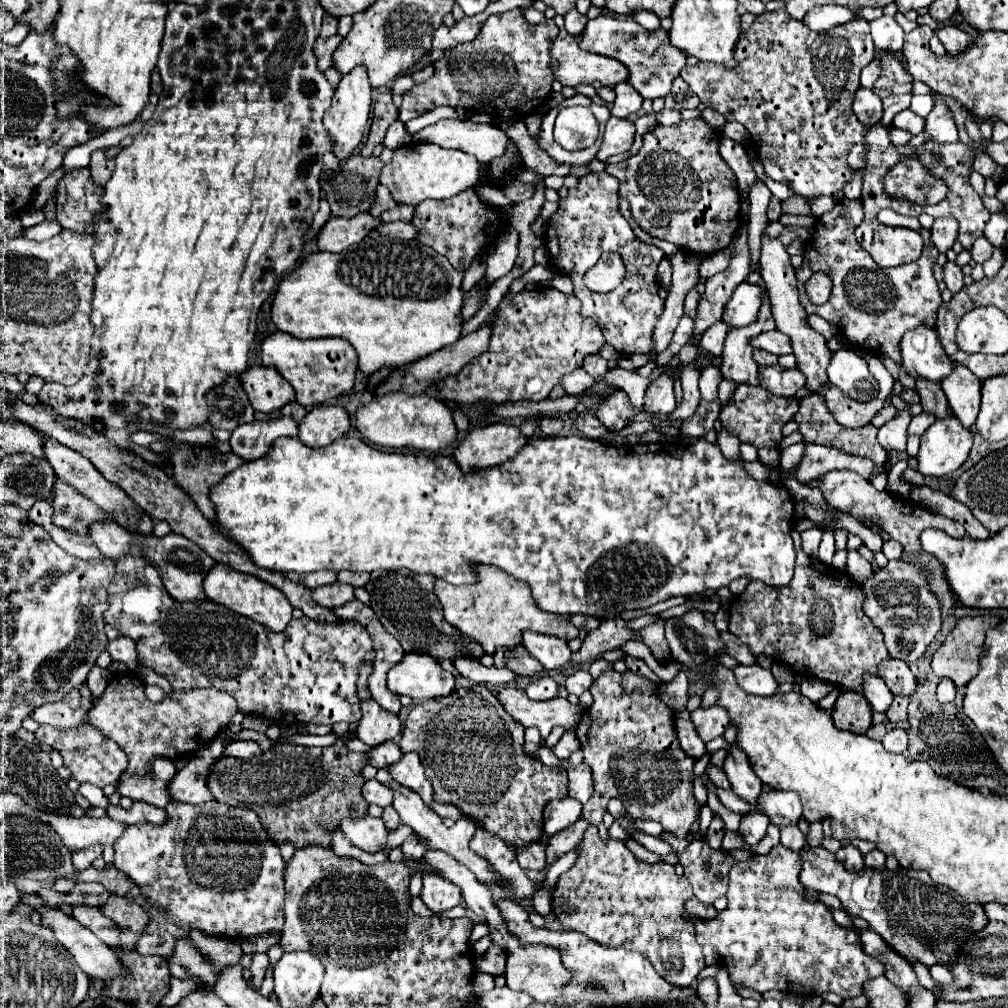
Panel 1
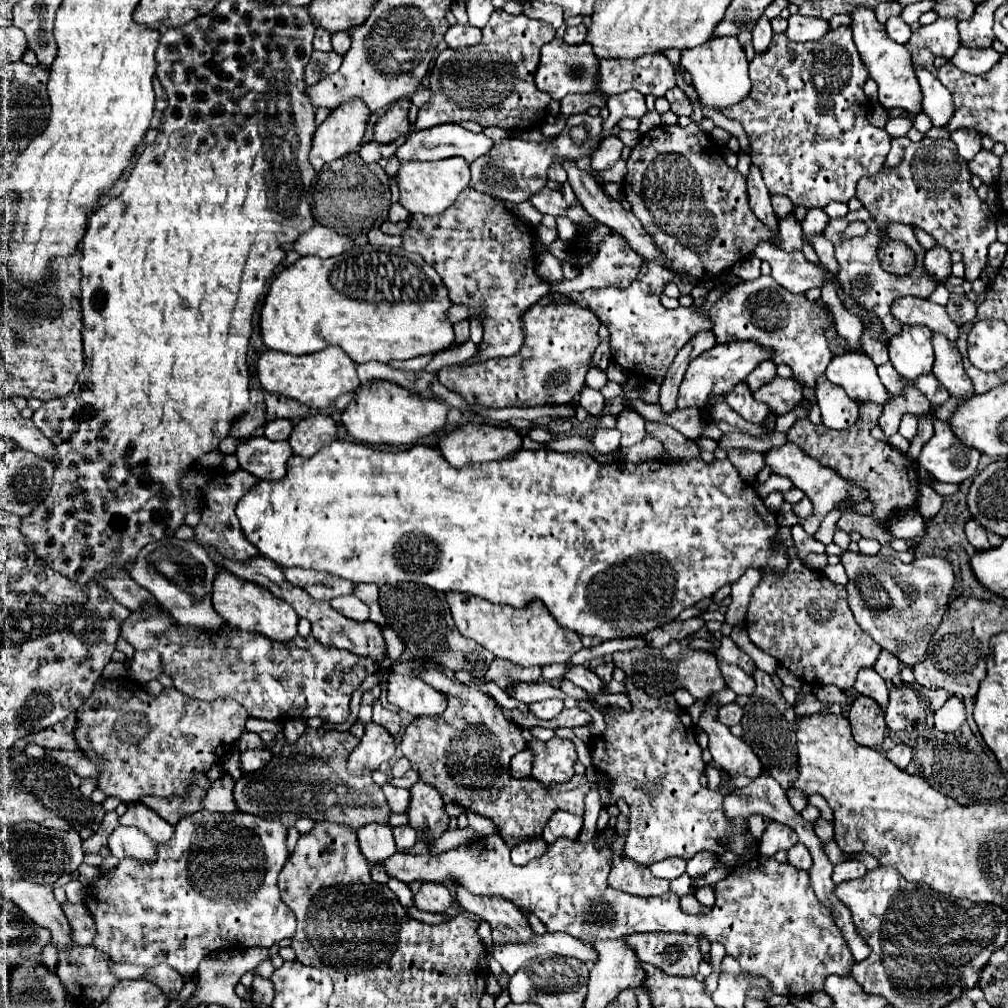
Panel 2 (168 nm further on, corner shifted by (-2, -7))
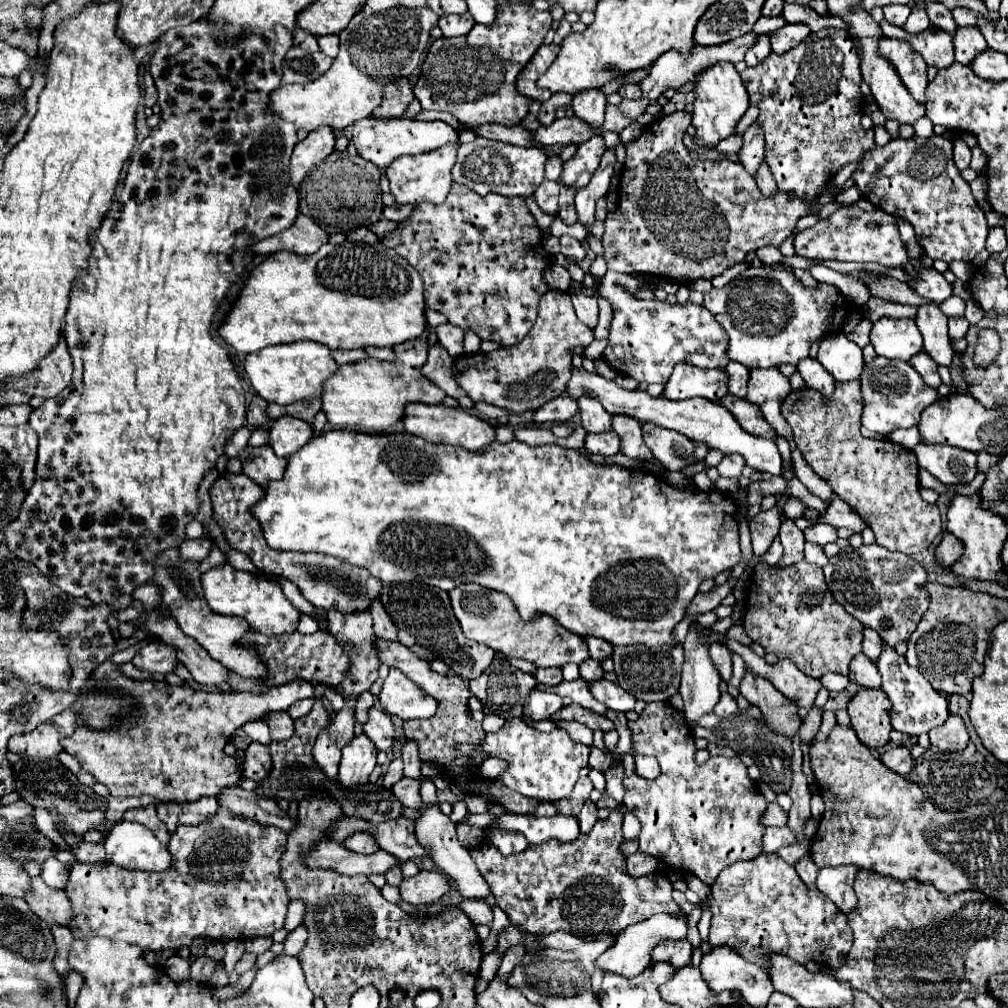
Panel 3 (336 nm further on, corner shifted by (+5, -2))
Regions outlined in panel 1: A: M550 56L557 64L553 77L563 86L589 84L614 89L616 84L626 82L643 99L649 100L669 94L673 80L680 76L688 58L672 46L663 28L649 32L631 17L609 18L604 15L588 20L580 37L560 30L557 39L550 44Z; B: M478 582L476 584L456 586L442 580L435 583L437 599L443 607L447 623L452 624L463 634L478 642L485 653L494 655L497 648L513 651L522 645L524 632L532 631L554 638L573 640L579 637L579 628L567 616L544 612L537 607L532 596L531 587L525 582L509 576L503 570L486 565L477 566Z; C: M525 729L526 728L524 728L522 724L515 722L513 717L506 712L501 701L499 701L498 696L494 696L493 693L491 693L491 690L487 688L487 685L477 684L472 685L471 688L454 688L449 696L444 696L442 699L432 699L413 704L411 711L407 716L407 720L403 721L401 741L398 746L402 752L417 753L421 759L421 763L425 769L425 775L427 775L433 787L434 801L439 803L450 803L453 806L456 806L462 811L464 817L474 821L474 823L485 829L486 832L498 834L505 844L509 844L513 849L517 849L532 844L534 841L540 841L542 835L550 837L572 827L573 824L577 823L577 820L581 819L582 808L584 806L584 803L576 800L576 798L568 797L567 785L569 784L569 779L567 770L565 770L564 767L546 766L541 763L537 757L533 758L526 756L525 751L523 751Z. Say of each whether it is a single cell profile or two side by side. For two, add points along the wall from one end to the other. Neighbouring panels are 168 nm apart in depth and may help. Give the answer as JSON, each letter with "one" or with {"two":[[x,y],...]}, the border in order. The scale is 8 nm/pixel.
{"A":{"two":[[580,37],[581,48],[606,55],[619,62],[627,72],[626,81]]},"B":"one","C":{"two":[[567,797],[552,799],[544,806],[542,813],[542,830],[544,834]]}}

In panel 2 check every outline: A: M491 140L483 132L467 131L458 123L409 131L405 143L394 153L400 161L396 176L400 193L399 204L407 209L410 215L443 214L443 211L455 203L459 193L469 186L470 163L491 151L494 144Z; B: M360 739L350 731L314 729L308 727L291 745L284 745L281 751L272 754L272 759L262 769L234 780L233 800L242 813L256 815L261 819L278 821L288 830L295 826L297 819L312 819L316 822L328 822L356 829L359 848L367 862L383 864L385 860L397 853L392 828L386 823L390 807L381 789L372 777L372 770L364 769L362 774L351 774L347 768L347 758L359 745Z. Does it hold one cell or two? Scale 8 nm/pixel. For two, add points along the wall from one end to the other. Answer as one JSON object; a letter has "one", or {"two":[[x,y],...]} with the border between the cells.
{"A":{"two":[[400,162],[435,160],[458,155],[462,156],[469,163]]},"B":{"two":[[385,824],[368,822],[356,829]]}}

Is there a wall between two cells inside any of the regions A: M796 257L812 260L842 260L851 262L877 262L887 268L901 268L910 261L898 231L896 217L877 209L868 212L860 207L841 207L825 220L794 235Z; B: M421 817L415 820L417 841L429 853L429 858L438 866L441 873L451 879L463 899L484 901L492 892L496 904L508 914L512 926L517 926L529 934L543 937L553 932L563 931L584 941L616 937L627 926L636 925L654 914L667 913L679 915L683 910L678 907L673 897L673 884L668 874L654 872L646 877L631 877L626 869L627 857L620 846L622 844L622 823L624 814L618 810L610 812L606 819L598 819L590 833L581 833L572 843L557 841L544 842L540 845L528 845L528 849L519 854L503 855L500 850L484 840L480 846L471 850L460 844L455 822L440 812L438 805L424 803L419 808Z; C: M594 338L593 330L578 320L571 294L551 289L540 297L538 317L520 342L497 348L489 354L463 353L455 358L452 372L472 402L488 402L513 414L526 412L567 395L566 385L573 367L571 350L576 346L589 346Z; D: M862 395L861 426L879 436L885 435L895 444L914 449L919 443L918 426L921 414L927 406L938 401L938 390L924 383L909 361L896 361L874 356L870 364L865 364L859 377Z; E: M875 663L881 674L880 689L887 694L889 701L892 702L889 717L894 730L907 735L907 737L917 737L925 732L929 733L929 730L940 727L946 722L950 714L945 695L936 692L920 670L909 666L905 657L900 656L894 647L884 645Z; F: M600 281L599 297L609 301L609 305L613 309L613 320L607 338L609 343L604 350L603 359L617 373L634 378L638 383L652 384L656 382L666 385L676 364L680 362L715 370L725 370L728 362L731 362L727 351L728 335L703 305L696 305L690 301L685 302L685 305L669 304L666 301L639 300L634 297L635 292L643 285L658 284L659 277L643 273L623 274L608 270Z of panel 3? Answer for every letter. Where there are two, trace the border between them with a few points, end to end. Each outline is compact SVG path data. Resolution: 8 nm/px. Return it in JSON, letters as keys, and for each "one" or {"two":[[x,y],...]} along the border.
{"A":"one","B":{"two":[[469,850],[479,874],[491,891]]},"C":"one","D":{"two":[[916,427],[910,426],[894,429],[887,436]]},"E":"one","F":"one"}

